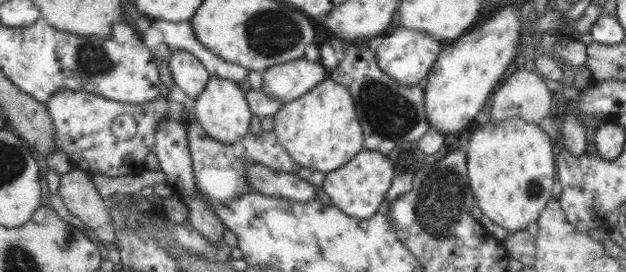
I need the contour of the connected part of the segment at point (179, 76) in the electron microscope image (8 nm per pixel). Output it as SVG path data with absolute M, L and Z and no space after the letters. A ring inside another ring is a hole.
M173 50L168 66L175 84L189 98L196 99L211 77L201 61L184 50Z

